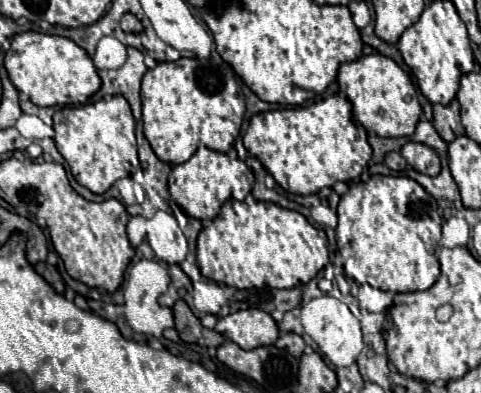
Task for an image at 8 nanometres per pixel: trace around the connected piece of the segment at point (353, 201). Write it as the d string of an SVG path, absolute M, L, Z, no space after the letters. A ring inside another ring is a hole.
M371 176L369 182L359 182L355 186L349 188L347 194L341 196L339 200L339 206L337 206L337 216L339 216L339 224L335 228L337 232L337 248L345 260L345 274L353 280L357 280L359 284L369 283L370 286L375 288L381 288L381 290L389 290L389 292L417 292L417 290L427 290L435 284L435 280L439 278L439 260L435 258L435 248L437 248L437 242L441 238L441 214L437 212L437 204L435 200L425 192L425 188L407 178L407 176Z

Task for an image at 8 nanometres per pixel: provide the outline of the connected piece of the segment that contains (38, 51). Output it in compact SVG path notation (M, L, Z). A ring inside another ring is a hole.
M23 32L11 40L11 50L5 54L9 80L19 92L25 92L37 106L69 106L85 104L101 86L93 60L73 40L43 32Z

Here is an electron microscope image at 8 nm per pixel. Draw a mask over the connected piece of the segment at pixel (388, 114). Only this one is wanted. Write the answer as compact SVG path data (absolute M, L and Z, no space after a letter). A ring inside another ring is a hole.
M369 54L353 62L345 62L337 74L339 88L353 106L353 118L379 136L411 136L421 116L417 90L405 70L383 54Z

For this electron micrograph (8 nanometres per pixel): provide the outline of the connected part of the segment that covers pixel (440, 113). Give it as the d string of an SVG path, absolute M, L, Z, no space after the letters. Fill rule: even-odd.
M451 100L449 104L435 104L433 106L433 124L439 132L439 136L445 142L451 142L455 136L463 134L461 118L459 118L459 104L457 100Z

